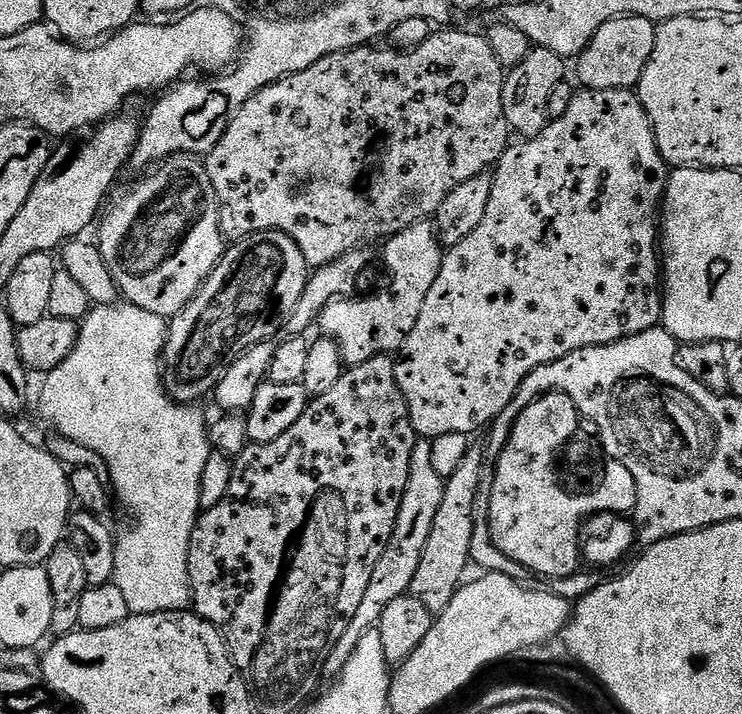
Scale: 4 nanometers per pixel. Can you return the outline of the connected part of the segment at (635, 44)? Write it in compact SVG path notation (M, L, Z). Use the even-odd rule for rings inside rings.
M619 16L614 18L610 22L606 22L599 30L594 34L594 38L586 46L586 50L581 52L576 64L576 76L581 80L585 89L593 88L594 90L618 90L619 88L626 88L629 90L635 89L640 83L642 78L642 70L646 70L646 62L650 62L650 54L654 54L654 42L656 41L656 24L653 21L642 18L641 16Z

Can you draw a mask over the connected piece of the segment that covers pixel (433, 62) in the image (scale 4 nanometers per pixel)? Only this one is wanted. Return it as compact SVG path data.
M436 30L429 40L422 41L409 52L365 46L330 54L314 62L314 66L306 66L306 70L298 70L258 90L258 94L254 94L237 112L232 113L222 138L206 154L210 186L214 186L216 205L220 208L220 232L225 241L245 240L259 232L281 232L294 238L308 265L313 269L324 268L350 250L371 245L371 240L383 241L406 230L411 224L425 223L429 218L435 217L438 206L446 202L446 194L450 194L454 186L462 186L462 182L468 182L470 178L485 175L510 144L510 129L502 110L502 86L506 69L500 65L498 58L494 58L494 50L490 50L483 35L444 31L448 30Z

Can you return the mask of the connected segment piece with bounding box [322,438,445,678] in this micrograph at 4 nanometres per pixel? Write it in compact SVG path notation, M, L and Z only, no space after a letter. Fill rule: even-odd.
M417 439L410 458L410 478L406 482L406 494L402 494L402 506L398 510L398 522L394 526L394 534L382 554L378 558L378 566L374 566L374 574L370 574L370 583L366 586L366 594L362 594L362 602L354 613L354 618L346 626L346 634L328 651L324 659L323 675L328 678L339 676L340 671L350 662L350 654L358 646L362 634L366 630L377 627L382 618L382 610L394 602L394 598L409 595L414 574L418 574L418 566L422 562L422 550L426 550L426 538L430 538L430 530L434 526L434 514L438 514L438 506L442 506L445 477L434 471L430 458L430 443L427 439Z

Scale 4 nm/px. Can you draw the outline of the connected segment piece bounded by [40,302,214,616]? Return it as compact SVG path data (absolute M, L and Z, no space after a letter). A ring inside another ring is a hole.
M117 302L115 304L101 304L93 307L88 315L84 317L80 324L80 337L76 343L76 349L70 354L70 358L66 358L66 362L62 362L62 366L58 366L50 373L43 377L44 385L40 388L40 412L53 425L51 426L55 431L61 432L66 438L74 438L74 442L82 442L82 446L90 446L90 450L94 450L94 454L102 454L102 458L106 462L106 466L112 475L111 487L114 489L114 496L121 500L128 508L133 508L136 511L136 517L132 520L132 525L125 530L124 533L119 533L116 549L114 550L114 574L112 575L112 583L118 586L118 590L122 590L123 596L126 598L126 606L129 613L134 616L145 616L146 614L158 614L159 612L183 612L192 603L192 587L188 581L188 555L190 554L190 538L194 534L194 526L196 525L196 517L200 515L202 509L200 506L200 495L202 494L202 470L206 470L206 458L210 458L210 454L214 451L211 444L208 443L208 424L204 416L199 412L199 407L191 404L178 404L171 396L164 390L164 381L162 379L162 353L164 351L164 342L168 339L169 321L158 314L150 314L150 310L142 310L138 306L129 304L127 302Z

